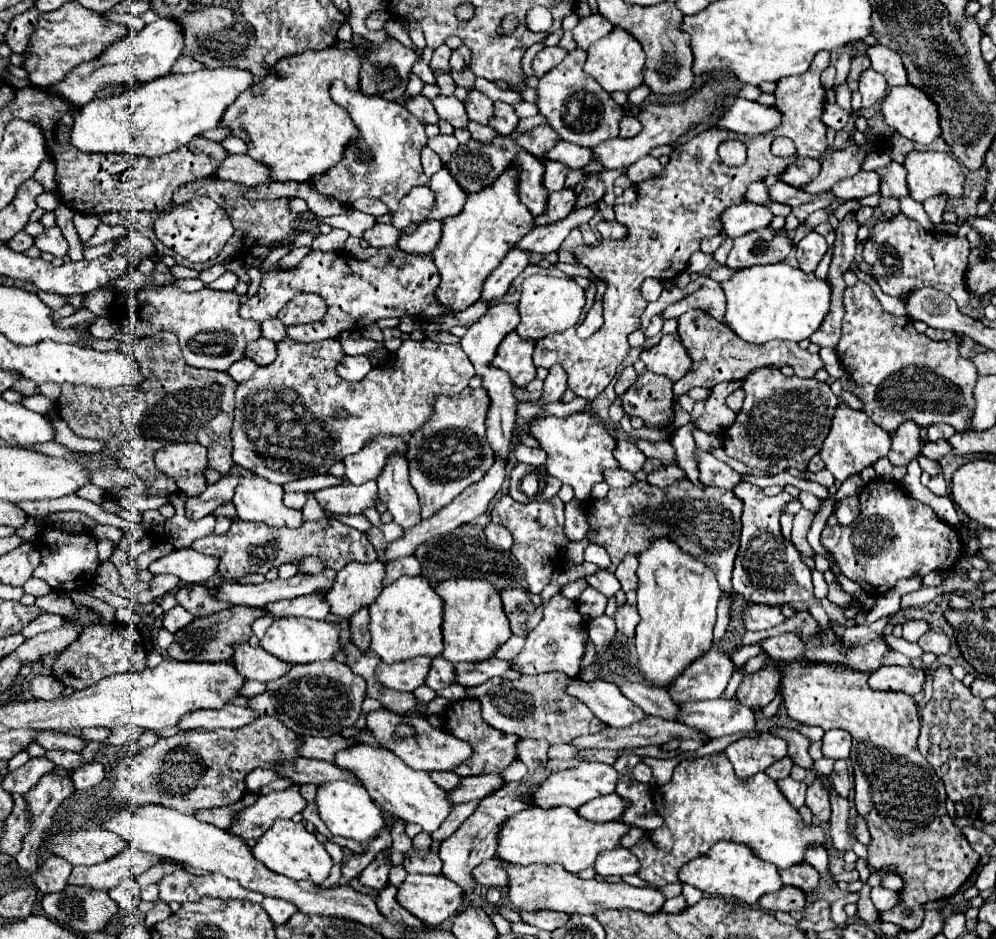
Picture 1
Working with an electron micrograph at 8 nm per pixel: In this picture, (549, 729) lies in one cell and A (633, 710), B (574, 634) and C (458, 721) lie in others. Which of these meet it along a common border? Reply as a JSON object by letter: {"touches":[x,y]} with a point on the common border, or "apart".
{"A":{"touches":[584,703]},"B":{"touches":[549,671]},"C":{"touches":[493,725]}}

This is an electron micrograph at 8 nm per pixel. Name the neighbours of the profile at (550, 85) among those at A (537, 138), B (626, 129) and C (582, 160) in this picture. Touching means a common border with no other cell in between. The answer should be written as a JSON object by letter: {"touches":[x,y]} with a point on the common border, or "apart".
{"A":{"touches":[554,130]},"B":{"touches":[618,123]},"C":{"touches":[577,144]}}

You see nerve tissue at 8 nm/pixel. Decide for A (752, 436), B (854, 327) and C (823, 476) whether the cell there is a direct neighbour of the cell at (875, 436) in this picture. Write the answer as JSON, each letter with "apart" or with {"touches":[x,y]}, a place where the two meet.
{"A":{"touches":[829,427]},"B":{"touches":[875,422]},"C":{"touches":[830,472]}}

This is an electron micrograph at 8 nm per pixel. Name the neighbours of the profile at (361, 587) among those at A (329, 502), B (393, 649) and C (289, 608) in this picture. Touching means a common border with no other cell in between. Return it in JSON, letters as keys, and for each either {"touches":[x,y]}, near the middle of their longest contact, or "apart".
{"A":"apart","B":{"touches":[378,596]},"C":{"touches":[328,603]}}

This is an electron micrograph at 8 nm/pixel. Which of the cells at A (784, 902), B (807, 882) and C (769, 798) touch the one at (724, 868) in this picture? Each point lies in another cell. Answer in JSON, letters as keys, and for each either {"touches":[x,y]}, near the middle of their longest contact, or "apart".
{"A":{"touches":[769,893]},"B":{"touches":[781,878]},"C":{"touches":[733,842]}}

